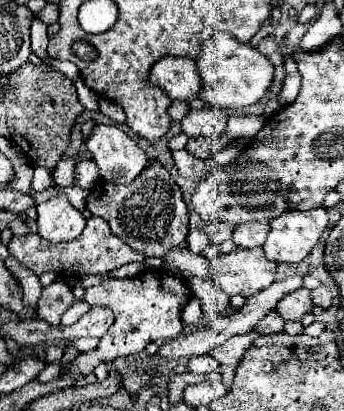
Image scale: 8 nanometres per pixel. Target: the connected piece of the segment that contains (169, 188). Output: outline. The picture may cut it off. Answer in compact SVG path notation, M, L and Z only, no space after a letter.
M151 162L143 170L143 174L129 186L115 186L111 182L99 180L89 192L87 210L93 216L107 220L115 236L134 250L145 252L147 257L163 258L171 248L187 246L187 232L189 232L187 206L183 202L179 186L173 182L171 174L159 162Z

